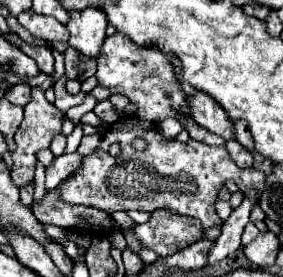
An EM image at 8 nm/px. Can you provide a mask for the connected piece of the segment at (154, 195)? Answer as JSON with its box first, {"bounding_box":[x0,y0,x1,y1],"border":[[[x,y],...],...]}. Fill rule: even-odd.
{"bounding_box":[57,115,265,229],"border":[[[127,115],[107,127],[97,149],[83,157],[81,165],[63,183],[59,183],[57,189],[61,193],[61,201],[95,207],[109,215],[113,211],[131,209],[149,213],[155,209],[171,209],[173,213],[199,219],[205,229],[209,229],[221,223],[215,213],[215,201],[219,189],[223,187],[223,181],[233,179],[233,171],[236,171],[236,184],[243,193],[251,189],[263,193],[265,173],[255,168],[239,168],[233,163],[225,147],[211,147],[195,139],[189,139],[187,143],[165,139],[157,131],[155,123],[141,121],[137,119],[137,115]],[[137,137],[147,141],[147,147],[143,151],[137,151],[133,147],[133,141]],[[113,143],[119,143],[121,147],[119,155],[115,157],[109,155],[109,147]],[[113,185],[117,185],[117,189],[121,189],[123,193],[113,193]],[[209,201],[213,201],[213,205],[209,205]]]}

